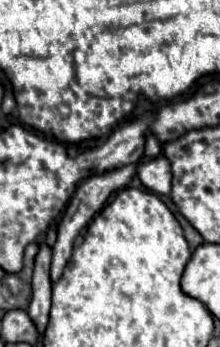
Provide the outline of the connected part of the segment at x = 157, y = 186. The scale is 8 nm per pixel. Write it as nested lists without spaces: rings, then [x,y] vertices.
[[[155,157],[147,163],[141,163],[137,175],[139,175],[141,183],[153,193],[167,195],[171,191],[171,167],[169,167],[167,159],[163,159],[163,157]]]

